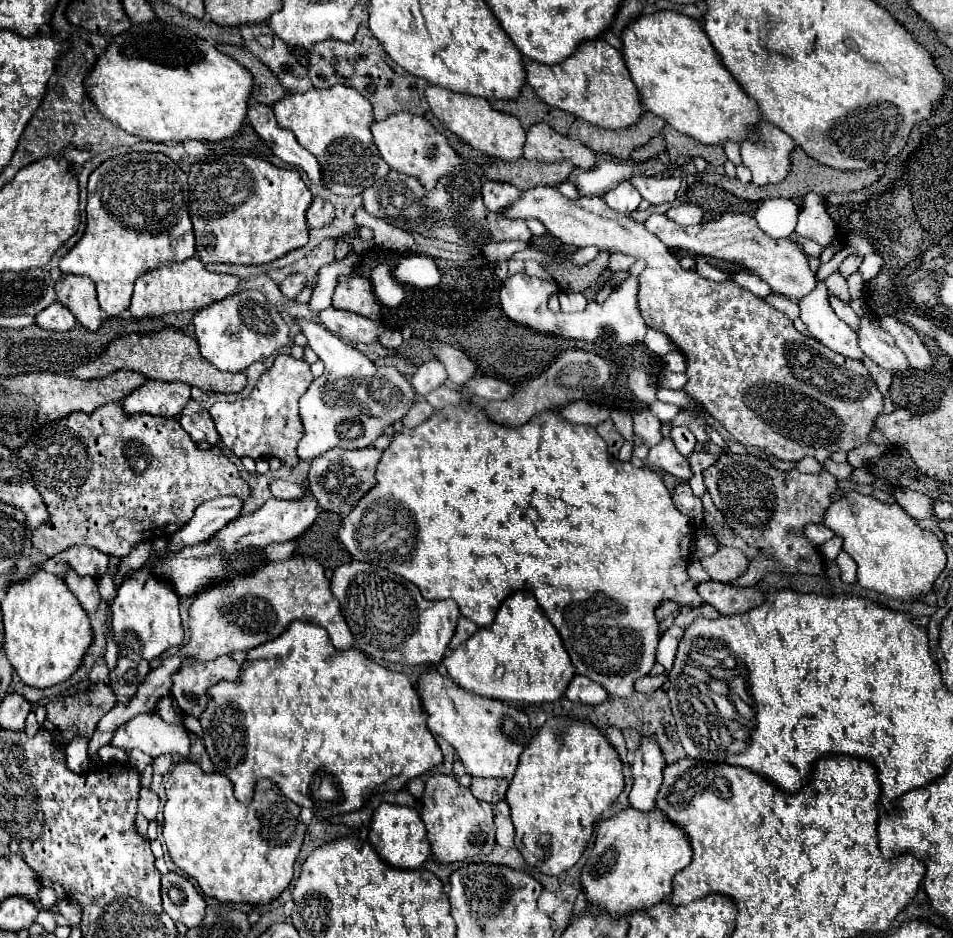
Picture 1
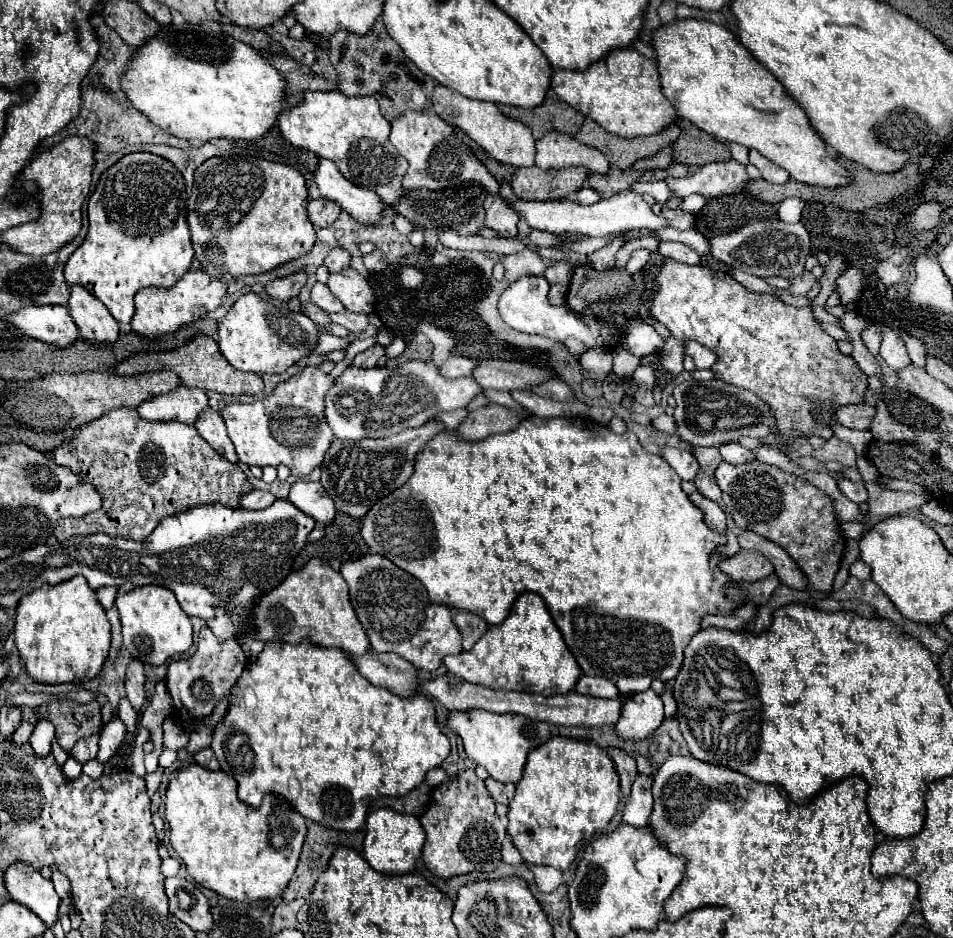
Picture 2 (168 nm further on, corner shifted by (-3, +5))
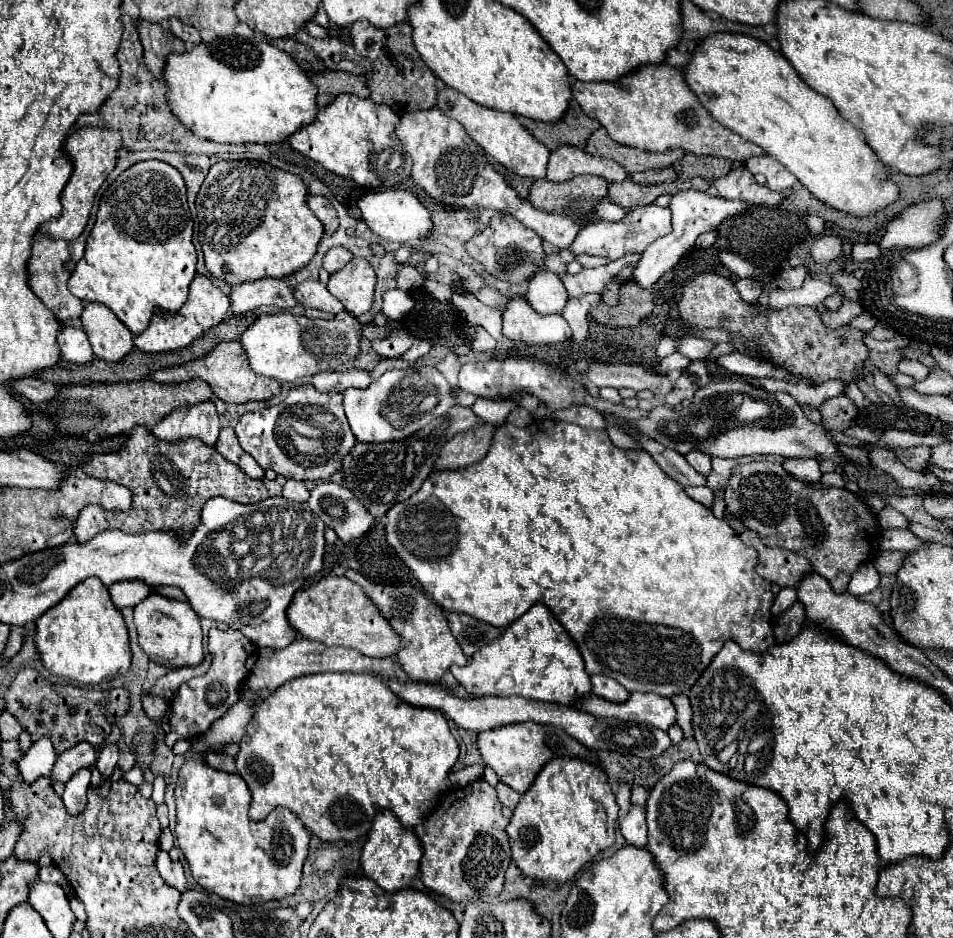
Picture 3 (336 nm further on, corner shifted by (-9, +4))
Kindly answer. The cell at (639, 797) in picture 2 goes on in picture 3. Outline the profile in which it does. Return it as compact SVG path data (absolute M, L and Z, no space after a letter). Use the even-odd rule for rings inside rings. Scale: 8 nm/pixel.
M632 806L626 816L618 818L620 834L628 846L646 848L646 812L640 806Z

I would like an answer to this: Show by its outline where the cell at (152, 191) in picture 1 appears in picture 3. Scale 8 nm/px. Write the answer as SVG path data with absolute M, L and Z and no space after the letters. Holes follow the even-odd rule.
M146 160L122 172L104 192L96 224L86 238L86 252L76 264L68 290L82 302L108 306L126 328L138 336L148 328L156 312L174 314L188 298L188 286L196 276L196 248L192 244L192 218L186 204L186 186L176 168L160 160Z

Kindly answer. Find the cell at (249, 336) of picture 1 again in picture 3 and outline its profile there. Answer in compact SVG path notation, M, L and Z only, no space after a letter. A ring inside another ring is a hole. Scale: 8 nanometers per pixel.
M342 310L334 320L312 320L302 314L262 314L242 334L242 346L248 352L250 366L256 374L276 378L280 382L296 382L306 376L346 366L360 354L362 324L358 318Z

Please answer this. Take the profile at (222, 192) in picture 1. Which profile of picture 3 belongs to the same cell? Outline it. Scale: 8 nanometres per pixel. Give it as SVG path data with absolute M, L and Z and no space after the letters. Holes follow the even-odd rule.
M232 160L218 162L210 168L202 190L196 196L198 242L202 244L208 272L226 284L242 284L260 278L286 278L306 266L324 234L324 224L306 206L306 186L300 176L284 172L264 162Z

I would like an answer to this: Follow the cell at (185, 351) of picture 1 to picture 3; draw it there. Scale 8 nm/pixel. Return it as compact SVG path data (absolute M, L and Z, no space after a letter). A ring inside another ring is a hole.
M220 342L208 356L192 360L182 366L158 370L152 374L152 378L162 384L180 384L180 382L188 382L194 378L206 378L216 398L224 400L226 404L244 404L250 400L270 400L280 394L280 382L276 378L254 374L254 370L248 364L248 354L240 342Z

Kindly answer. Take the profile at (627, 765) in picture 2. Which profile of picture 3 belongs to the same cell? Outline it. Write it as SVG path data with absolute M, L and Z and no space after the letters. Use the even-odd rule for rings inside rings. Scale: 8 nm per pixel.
M618 784L618 790L616 790L616 802L620 806L620 812L626 812L632 804L630 804L630 786L626 784Z

